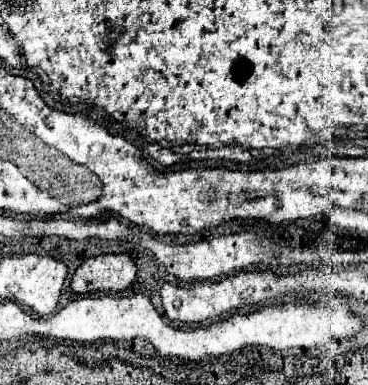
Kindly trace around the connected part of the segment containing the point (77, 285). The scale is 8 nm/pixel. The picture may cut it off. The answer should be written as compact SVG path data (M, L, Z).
M128 253L98 255L86 259L76 269L70 285L76 293L92 291L122 291L136 277L136 263Z

